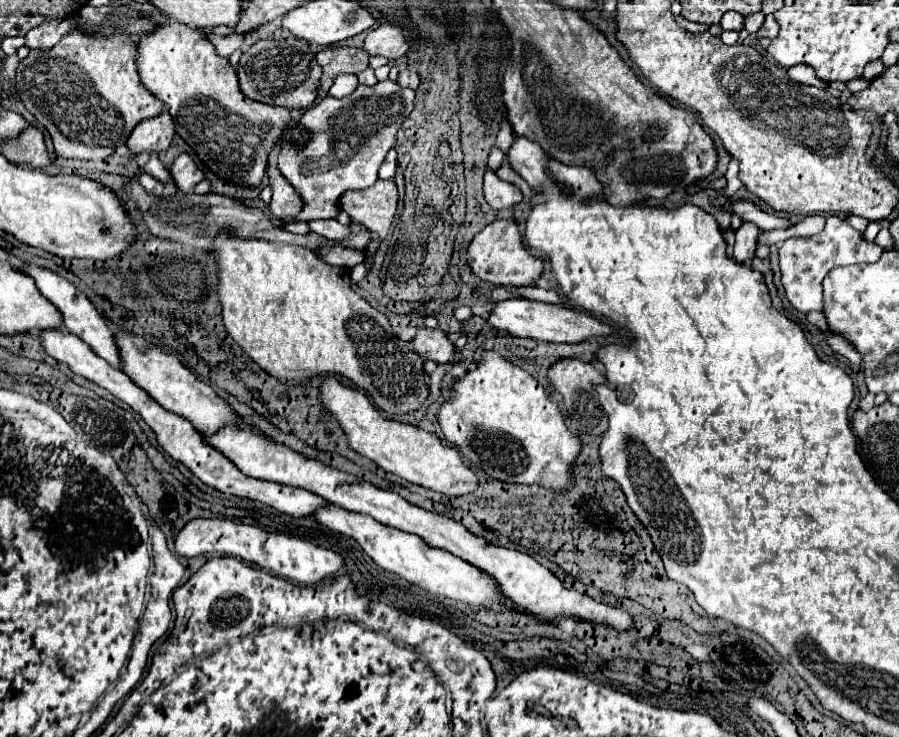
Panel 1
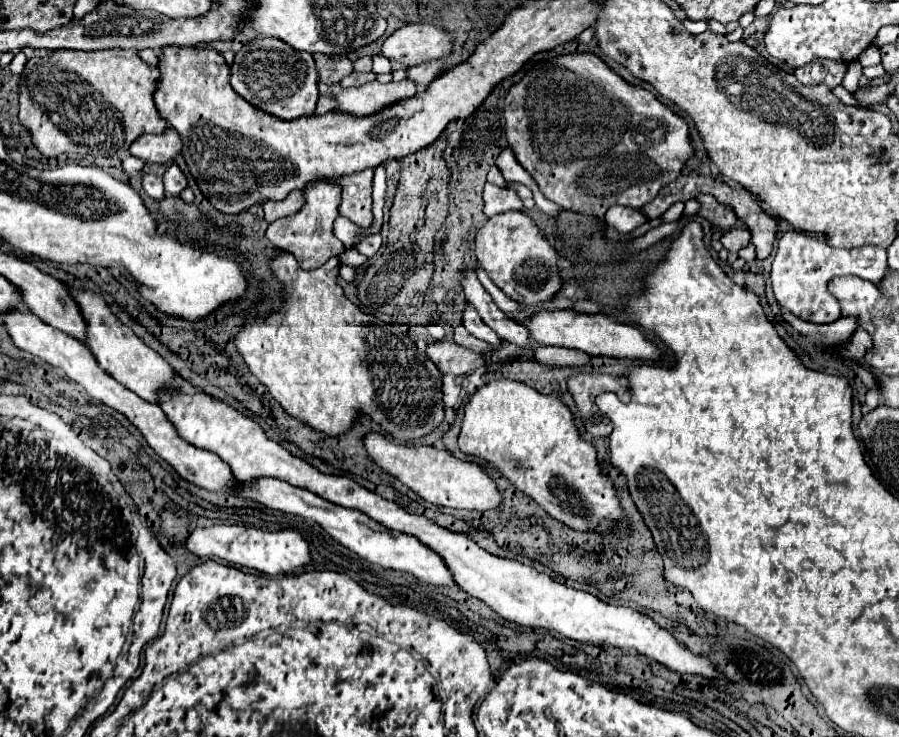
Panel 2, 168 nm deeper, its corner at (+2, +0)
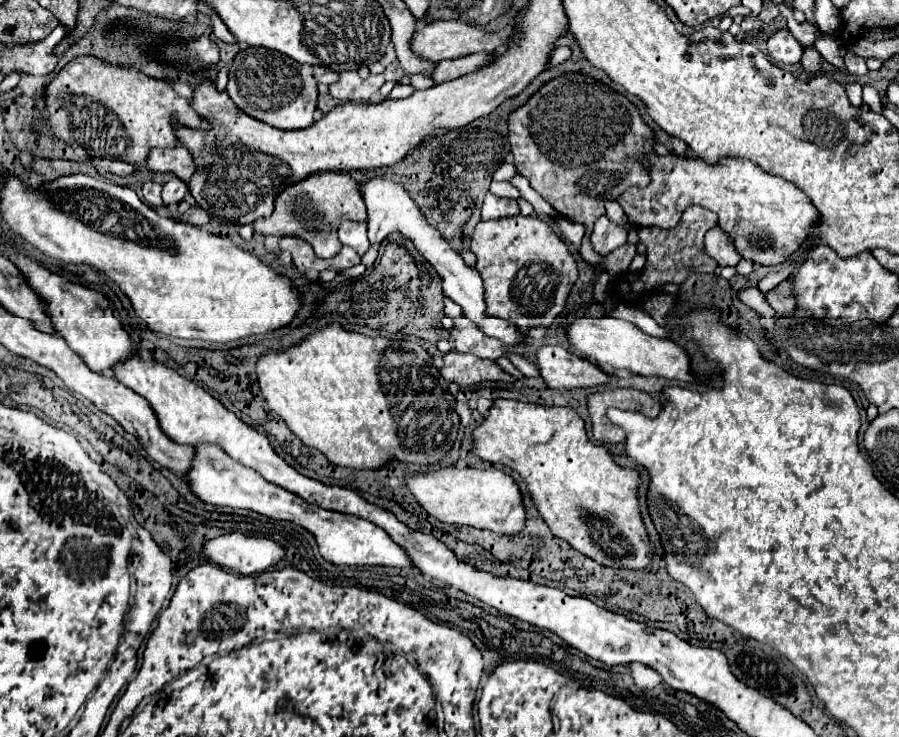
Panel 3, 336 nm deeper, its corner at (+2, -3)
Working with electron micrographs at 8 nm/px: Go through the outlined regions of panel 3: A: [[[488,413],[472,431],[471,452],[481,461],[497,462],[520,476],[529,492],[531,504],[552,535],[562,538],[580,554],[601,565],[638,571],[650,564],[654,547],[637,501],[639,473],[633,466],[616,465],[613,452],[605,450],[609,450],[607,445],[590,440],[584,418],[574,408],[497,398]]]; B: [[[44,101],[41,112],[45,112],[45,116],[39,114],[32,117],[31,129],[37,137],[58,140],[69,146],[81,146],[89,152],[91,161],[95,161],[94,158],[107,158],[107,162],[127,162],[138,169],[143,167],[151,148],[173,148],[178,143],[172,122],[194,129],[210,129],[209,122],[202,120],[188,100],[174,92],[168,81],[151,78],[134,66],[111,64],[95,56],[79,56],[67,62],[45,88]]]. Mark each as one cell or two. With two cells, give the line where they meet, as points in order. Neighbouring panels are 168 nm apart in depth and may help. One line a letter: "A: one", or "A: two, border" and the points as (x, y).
A: one
B: one

